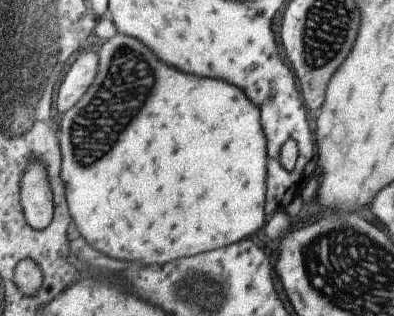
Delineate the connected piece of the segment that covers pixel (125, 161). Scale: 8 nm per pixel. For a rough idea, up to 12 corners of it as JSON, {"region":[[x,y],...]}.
{"region":[[117,33],[61,132],[95,250],[165,264],[265,224],[241,88]]}

